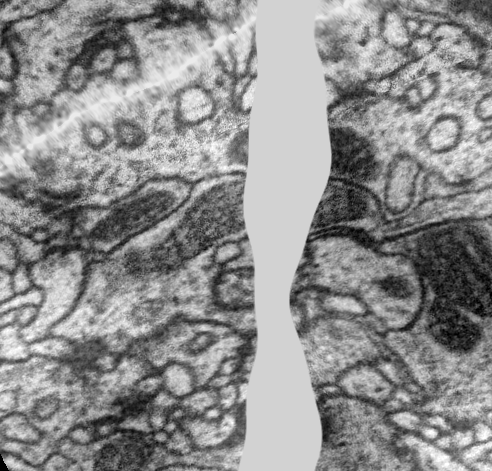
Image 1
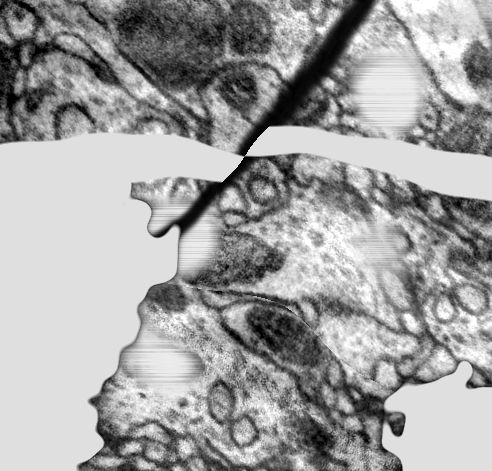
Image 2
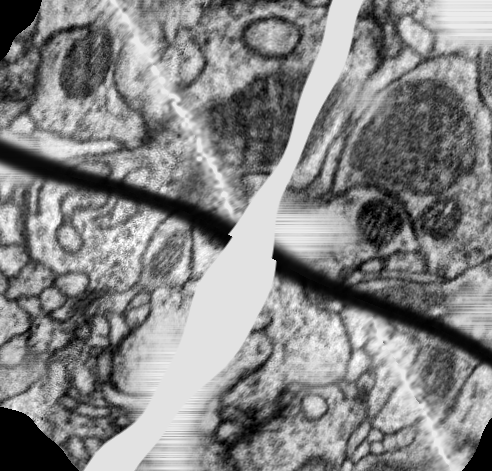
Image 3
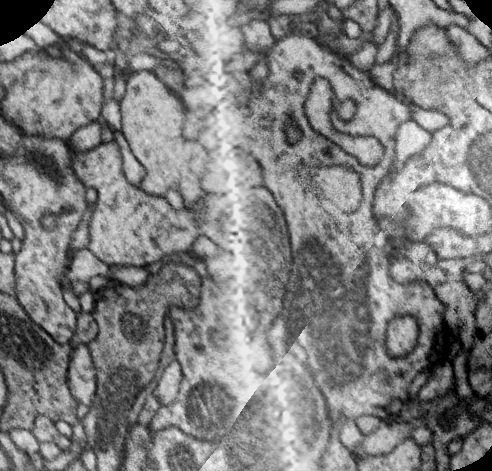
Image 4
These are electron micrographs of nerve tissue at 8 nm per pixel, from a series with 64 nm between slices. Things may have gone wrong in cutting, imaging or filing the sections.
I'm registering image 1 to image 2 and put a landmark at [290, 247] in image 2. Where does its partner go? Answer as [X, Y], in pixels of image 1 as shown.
[163, 276]

